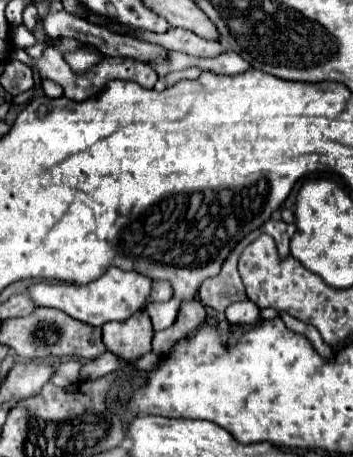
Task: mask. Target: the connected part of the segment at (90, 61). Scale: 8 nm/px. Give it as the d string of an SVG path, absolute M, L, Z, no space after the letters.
M79 47L79 49L71 51L71 53L65 53L65 57L63 57L63 59L67 61L67 65L71 67L71 71L73 71L73 73L83 75L83 73L85 73L85 71L89 71L91 67L95 67L95 65L103 59L103 55L101 55L99 51L91 51L91 49Z

